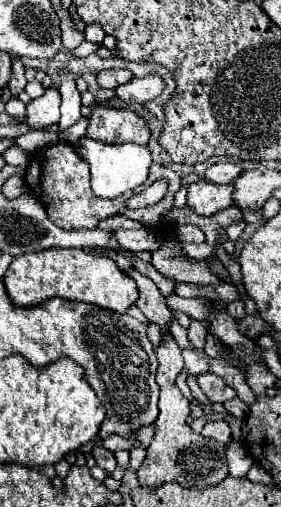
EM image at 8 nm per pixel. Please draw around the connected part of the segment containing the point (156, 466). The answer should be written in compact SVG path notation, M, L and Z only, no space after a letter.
M168 339L162 347L156 349L156 357L160 363L156 373L156 383L160 385L160 415L156 419L156 435L148 447L142 467L138 469L140 485L158 487L166 481L178 481L180 485L202 489L206 485L222 481L222 477L228 475L228 467L222 459L226 445L218 445L218 441L206 441L198 433L192 433L192 429L186 423L190 401L182 395L182 391L176 385L176 377L184 367L180 347L174 339Z

